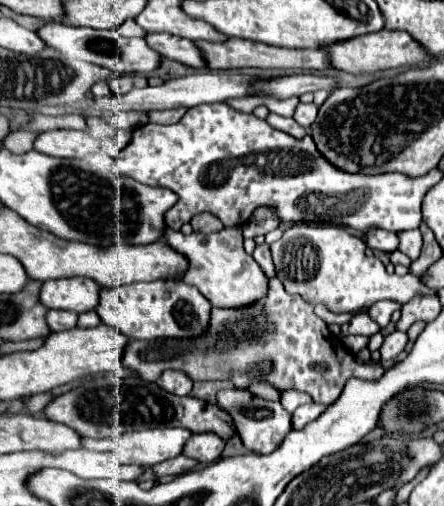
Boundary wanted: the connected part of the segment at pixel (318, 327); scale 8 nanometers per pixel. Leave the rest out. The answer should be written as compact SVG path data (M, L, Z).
M278 278L268 280L268 294L264 300L258 300L244 308L212 308L210 312L210 328L196 338L158 338L158 340L132 340L128 344L128 350L124 354L124 364L132 370L136 370L144 380L156 380L164 370L174 368L186 372L192 380L228 380L236 388L248 388L250 386L250 374L260 362L272 362L270 372L262 378L262 382L272 384L278 390L300 390L308 392L314 402L318 404L332 404L348 378L360 378L360 380L374 380L382 376L380 366L370 364L358 364L354 362L352 354L344 348L340 338L336 338L328 326L314 314L314 306L306 304L300 296L288 294Z

